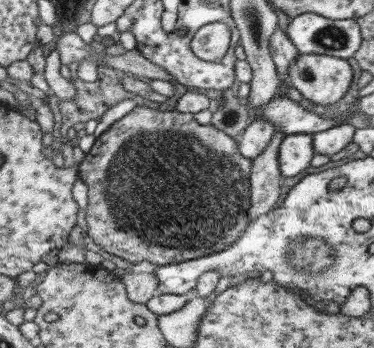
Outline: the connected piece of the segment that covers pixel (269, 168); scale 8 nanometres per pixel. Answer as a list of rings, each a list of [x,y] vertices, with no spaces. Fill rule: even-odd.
[[[274,132],[274,136],[265,150],[251,160],[249,174],[249,199],[250,206],[247,210],[249,220],[266,214],[276,207],[279,202],[282,176],[279,173],[277,152],[283,134]]]

